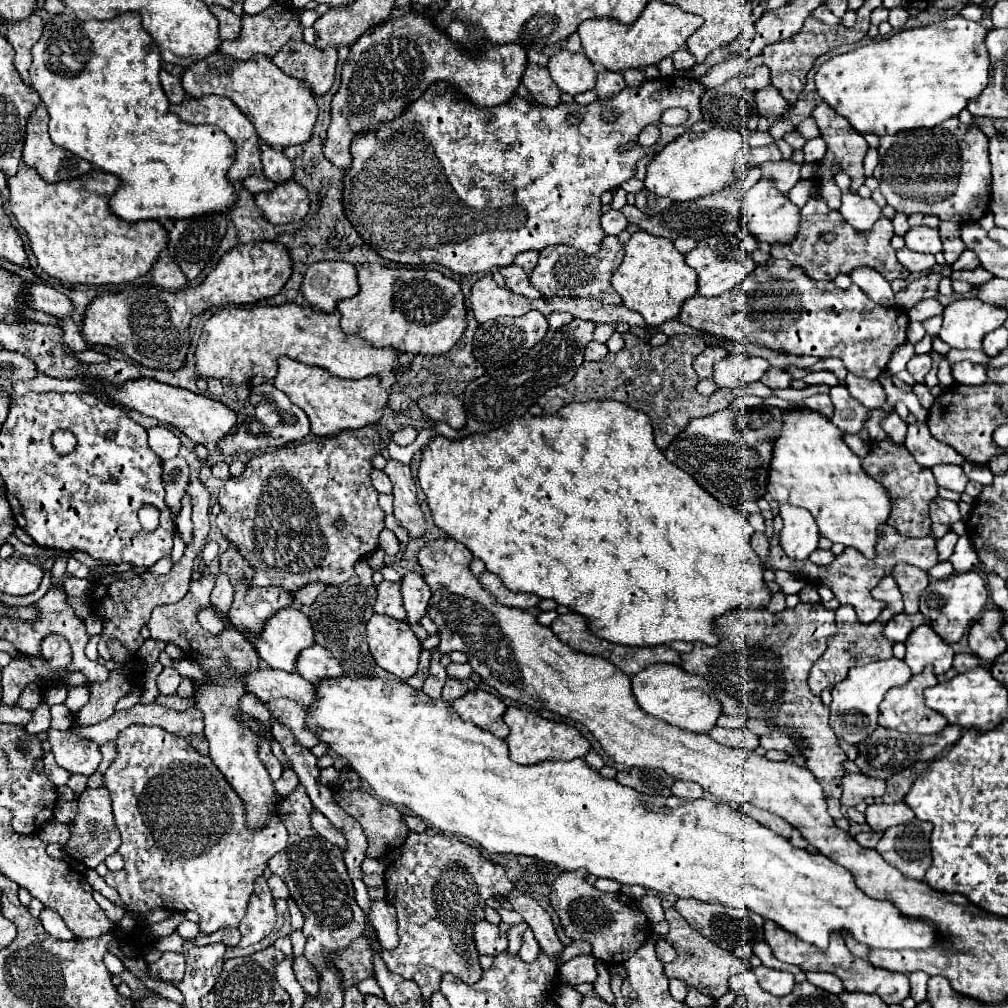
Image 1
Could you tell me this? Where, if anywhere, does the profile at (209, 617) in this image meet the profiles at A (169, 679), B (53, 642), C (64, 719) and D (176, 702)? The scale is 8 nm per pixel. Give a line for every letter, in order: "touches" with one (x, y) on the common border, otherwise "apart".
A: apart
B: apart
C: apart
D: apart

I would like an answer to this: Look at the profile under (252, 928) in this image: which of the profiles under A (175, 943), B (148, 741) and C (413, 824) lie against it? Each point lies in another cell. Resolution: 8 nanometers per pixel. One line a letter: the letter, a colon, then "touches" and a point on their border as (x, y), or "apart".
A: apart
B: touches (248, 900)
C: apart

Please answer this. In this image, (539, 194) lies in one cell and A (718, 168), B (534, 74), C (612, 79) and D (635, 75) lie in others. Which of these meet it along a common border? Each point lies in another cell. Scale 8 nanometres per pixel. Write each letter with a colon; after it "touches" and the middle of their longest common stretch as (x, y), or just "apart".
A: touches (671, 141)
B: touches (545, 105)
C: touches (611, 96)
D: touches (636, 85)

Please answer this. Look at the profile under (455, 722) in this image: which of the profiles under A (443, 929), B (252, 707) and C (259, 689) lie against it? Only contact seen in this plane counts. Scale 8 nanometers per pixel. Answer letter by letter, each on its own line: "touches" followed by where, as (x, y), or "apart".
A: touches (461, 838)
B: apart
C: touches (315, 696)

